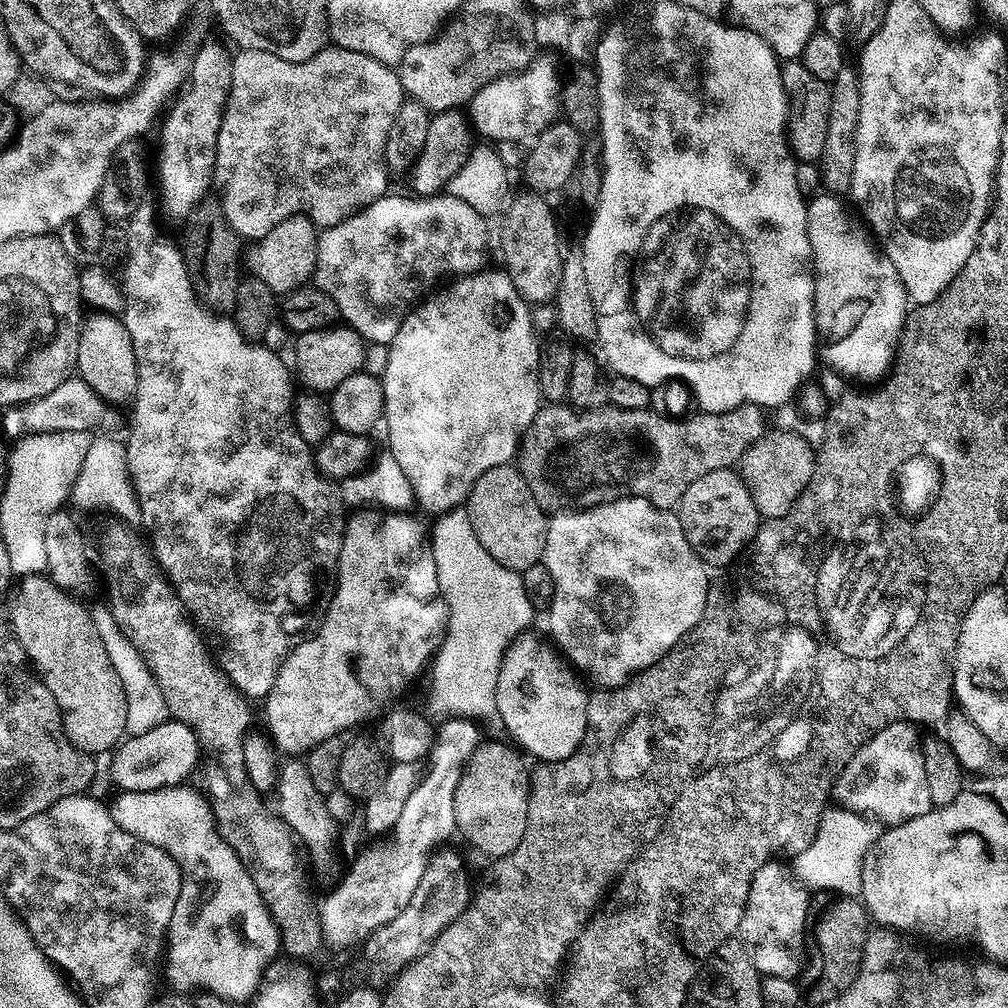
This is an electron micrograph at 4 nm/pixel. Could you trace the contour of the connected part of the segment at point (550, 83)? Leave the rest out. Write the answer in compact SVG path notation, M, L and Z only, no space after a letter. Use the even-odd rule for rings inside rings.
M539 56L531 59L525 68L494 78L472 96L466 115L473 129L488 139L485 141L531 141L561 115L562 75L550 57Z

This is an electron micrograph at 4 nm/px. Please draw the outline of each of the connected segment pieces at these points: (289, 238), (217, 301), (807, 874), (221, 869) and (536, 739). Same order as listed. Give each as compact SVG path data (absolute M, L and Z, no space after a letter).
M291 216L278 222L278 226L270 230L270 234L255 241L249 252L247 249L247 271L249 268L252 271L249 273L255 279L266 282L266 286L270 286L270 290L277 294L287 294L295 292L297 288L305 287L314 276L317 235L316 225L306 216Z
M205 198L197 204L195 210L186 217L184 228L184 265L188 267L188 277L192 280L201 304L213 314L232 314L236 311L236 295L242 279L241 237L226 222L219 199Z
M839 806L829 807L820 819L814 842L791 861L791 875L808 890L833 888L840 896L856 896L866 875L866 861L881 835L882 828L877 821Z
M188 787L120 792L110 803L110 811L114 822L122 830L126 830L126 834L134 834L134 838L150 846L158 846L158 850L166 850L166 854L170 854L170 858L174 858L180 868L180 893L178 902L174 902L174 914L170 918L166 937L166 959L162 964L163 975L164 972L168 975L168 984L172 987L169 989L176 994L196 992L195 994L217 996L229 1002L251 1001L265 979L263 976L268 963L275 958L276 951L281 951L280 930L254 878L246 870L238 854L221 838L207 795Z
M524 632L517 635L504 652L498 684L495 686L496 713L504 724L505 733L509 737L512 736L517 741L514 742L526 754L527 752L532 754L537 761L552 763L569 757L585 736L585 730L588 728L586 706L589 693L580 686L577 673L563 655L546 640L544 642L532 634L534 633Z

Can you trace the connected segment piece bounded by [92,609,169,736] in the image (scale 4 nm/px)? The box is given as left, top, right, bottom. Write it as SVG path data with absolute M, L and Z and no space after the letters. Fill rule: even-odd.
M107 609L96 610L92 615L94 626L98 630L98 638L106 646L106 654L110 654L110 666L118 670L118 678L122 682L122 690L126 694L126 726L125 733L128 736L146 734L148 730L154 730L159 724L169 719L166 698L162 698L162 690L158 682L153 678L151 670L146 666L142 654L122 634L118 622Z

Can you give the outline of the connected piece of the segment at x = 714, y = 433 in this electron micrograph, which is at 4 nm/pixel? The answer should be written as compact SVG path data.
M545 403L521 436L518 449L522 478L530 488L534 502L548 514L593 508L631 496L646 499L655 508L675 509L690 482L698 482L698 478L710 474L710 470L739 465L745 449L766 430L765 413L759 404L743 404L729 412L697 411L683 418L673 418L660 410L652 412L651 407L638 410L611 406L580 409L564 404Z

